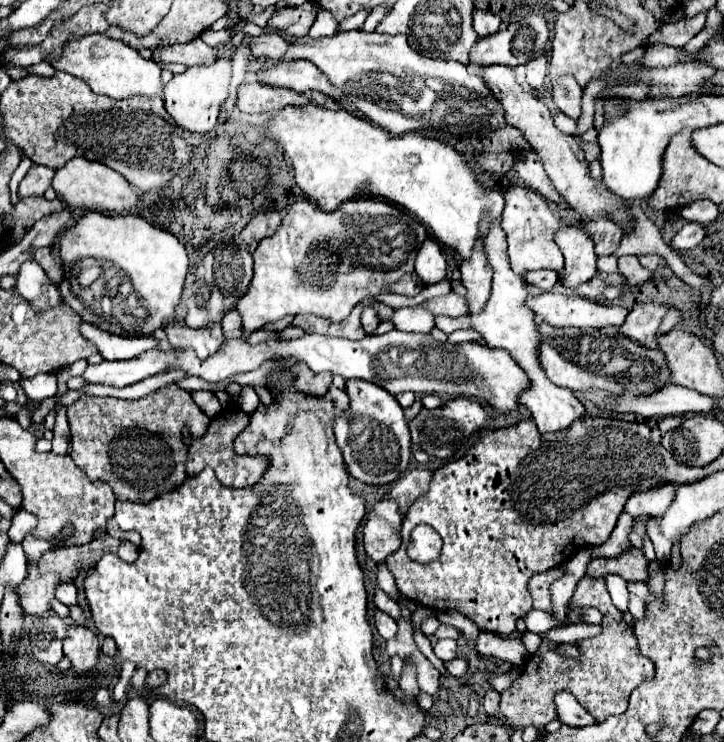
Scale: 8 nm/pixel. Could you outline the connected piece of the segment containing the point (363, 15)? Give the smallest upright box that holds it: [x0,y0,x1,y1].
[338,10,372,32]

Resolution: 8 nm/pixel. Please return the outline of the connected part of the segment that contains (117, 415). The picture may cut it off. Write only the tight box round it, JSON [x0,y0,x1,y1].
[66,384,210,502]

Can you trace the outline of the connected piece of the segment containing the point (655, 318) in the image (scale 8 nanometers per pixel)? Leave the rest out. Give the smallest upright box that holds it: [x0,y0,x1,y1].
[620,302,668,348]

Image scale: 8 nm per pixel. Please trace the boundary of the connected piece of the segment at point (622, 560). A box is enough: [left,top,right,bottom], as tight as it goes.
[586,548,648,582]

